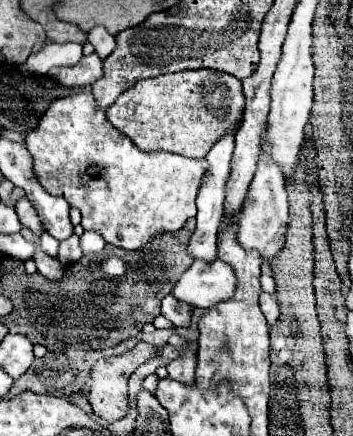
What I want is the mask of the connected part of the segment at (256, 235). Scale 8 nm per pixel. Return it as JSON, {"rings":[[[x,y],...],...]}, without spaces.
{"rings":[[[260,153],[260,163],[256,169],[256,175],[248,187],[246,199],[242,203],[242,211],[238,215],[238,231],[236,231],[236,241],[246,249],[246,251],[258,251],[262,257],[262,263],[270,267],[270,261],[280,253],[286,241],[286,229],[288,229],[288,195],[284,187],[284,177],[282,171],[266,157],[266,153]]]}

